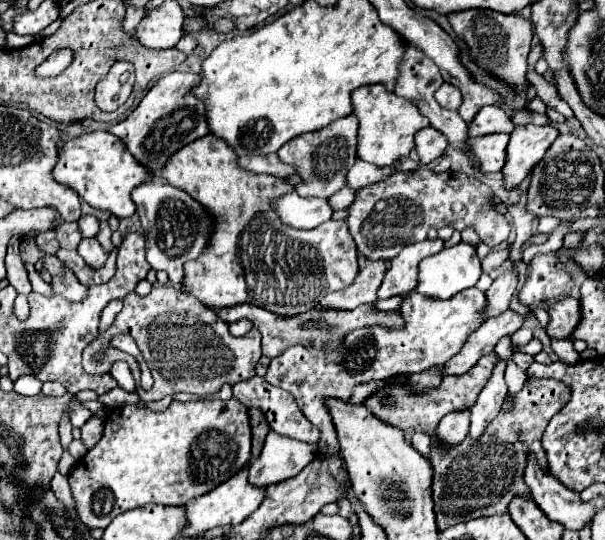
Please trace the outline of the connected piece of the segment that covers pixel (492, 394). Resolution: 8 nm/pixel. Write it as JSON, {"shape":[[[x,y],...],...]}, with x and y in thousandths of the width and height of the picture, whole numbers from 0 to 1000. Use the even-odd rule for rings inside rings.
{"shape":[[[828,669],[821,676],[821,683],[815,683],[815,694],[812,694],[808,709],[792,728],[788,746],[779,757],[775,809],[792,809],[802,798],[802,791],[808,787],[808,780],[828,761],[828,750],[831,750],[831,743],[838,735],[838,713],[835,713],[831,691],[835,691],[835,672]]]}

